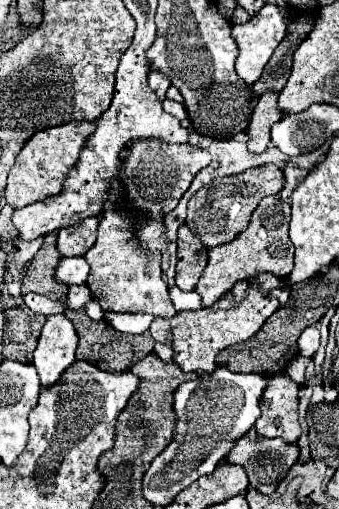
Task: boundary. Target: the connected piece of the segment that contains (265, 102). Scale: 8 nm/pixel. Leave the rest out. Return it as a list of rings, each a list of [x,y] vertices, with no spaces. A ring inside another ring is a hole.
[[[267,92],[259,98],[253,116],[249,120],[247,126],[247,148],[253,154],[261,154],[265,152],[267,144],[269,144],[269,130],[275,122],[279,122],[283,118],[283,114],[277,108],[277,94],[275,92]]]

